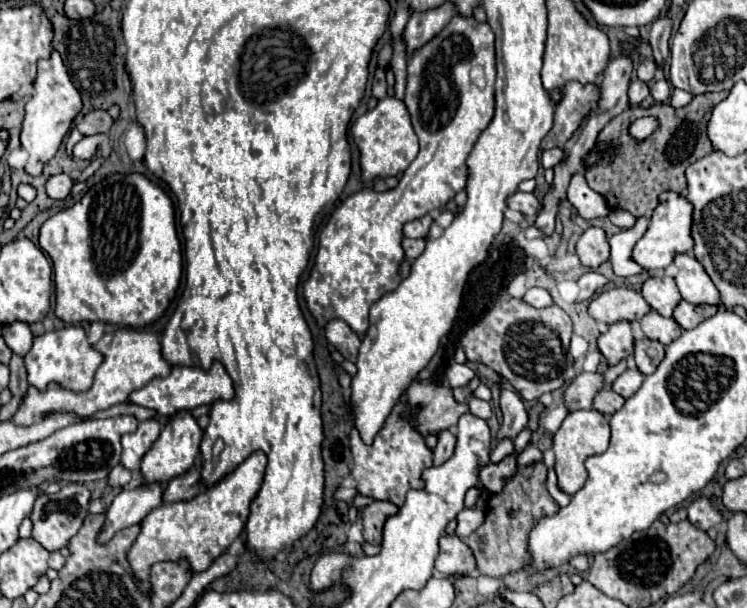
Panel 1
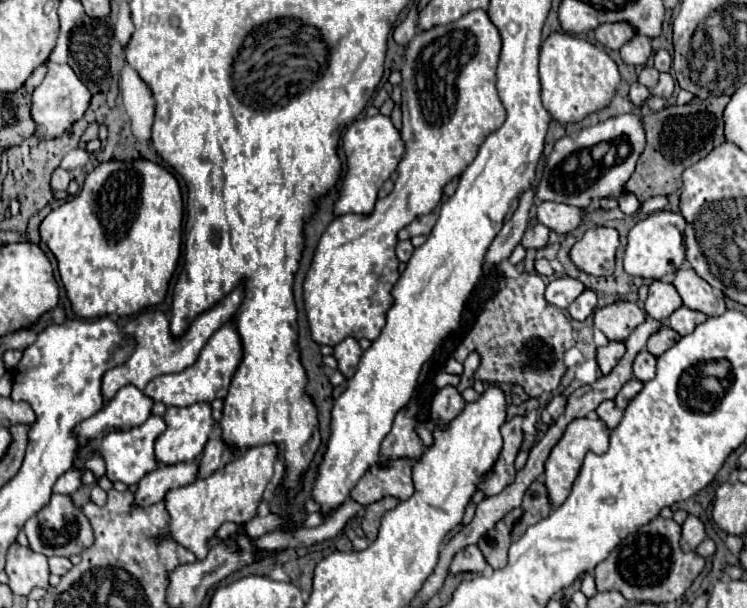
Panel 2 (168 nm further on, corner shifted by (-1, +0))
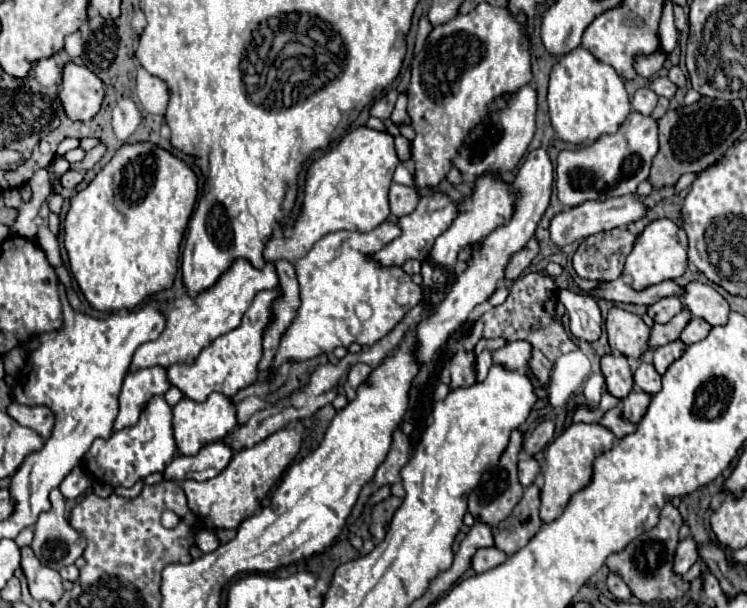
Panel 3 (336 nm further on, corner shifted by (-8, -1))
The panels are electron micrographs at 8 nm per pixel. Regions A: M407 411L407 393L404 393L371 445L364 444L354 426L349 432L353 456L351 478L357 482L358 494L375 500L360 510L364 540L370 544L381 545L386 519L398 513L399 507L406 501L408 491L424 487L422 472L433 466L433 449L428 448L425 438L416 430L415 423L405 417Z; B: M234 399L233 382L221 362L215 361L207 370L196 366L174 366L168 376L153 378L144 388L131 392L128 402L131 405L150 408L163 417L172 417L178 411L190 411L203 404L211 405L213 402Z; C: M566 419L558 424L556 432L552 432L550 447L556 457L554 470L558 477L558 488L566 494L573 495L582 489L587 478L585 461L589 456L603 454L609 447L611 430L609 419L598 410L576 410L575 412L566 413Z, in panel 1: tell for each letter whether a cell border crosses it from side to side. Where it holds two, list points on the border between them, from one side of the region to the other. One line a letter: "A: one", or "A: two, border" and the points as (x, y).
A: two, border (375, 500), (387, 500), (399, 506)
B: one
C: one

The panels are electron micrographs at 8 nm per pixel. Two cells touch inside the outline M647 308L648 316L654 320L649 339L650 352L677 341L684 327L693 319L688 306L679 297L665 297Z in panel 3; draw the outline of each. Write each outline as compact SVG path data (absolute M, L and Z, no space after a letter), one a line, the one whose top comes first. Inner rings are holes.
M665 297L665 299L660 299L654 305L649 305L647 314L654 320L654 324L665 324L670 322L677 313L680 313L682 307L681 298Z
M683 304L680 313L677 313L670 322L665 324L655 323L651 328L649 339L650 352L656 349L656 347L677 341L684 327L686 327L692 319L691 311L688 310L687 305Z

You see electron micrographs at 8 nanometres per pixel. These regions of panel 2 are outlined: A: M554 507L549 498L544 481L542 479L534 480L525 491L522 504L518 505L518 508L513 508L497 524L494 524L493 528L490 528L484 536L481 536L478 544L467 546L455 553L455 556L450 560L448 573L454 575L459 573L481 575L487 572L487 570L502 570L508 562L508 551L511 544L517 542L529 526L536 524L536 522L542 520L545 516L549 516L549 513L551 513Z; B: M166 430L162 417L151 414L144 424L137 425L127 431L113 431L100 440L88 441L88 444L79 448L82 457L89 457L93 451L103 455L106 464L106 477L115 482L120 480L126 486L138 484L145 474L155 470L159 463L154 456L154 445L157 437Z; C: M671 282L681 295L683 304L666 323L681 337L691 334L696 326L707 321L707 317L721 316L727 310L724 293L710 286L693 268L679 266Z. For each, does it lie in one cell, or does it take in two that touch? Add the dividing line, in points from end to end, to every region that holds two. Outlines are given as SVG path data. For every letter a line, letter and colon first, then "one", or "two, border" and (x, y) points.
A: two, border (476, 545), (483, 557), (489, 569)
B: one
C: two, border (681, 305), (702, 311), (707, 316)

